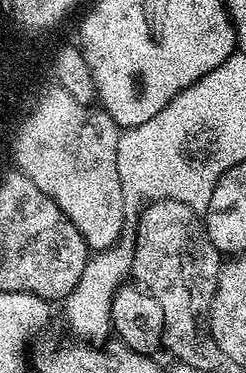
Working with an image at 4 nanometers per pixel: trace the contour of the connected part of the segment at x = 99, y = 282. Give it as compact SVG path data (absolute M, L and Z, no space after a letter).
M123 238L112 248L96 252L88 259L85 271L81 274L81 282L73 286L73 290L61 304L64 314L67 315L67 328L72 332L70 334L72 337L88 345L99 346L112 335L111 302L115 297L115 291L128 283L134 252L134 243L130 239Z

